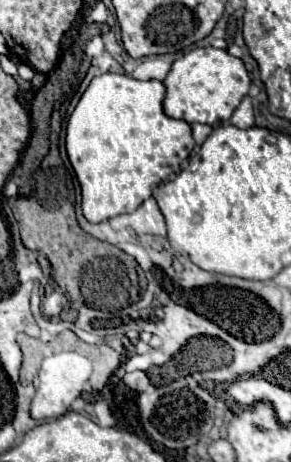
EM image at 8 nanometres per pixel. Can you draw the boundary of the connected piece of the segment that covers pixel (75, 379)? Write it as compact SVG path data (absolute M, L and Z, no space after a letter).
M57 353L57 355L47 357L37 375L39 385L37 385L37 393L31 401L31 417L39 421L39 419L61 417L63 413L67 413L71 403L81 395L83 385L87 383L91 371L93 371L91 361L79 353Z

